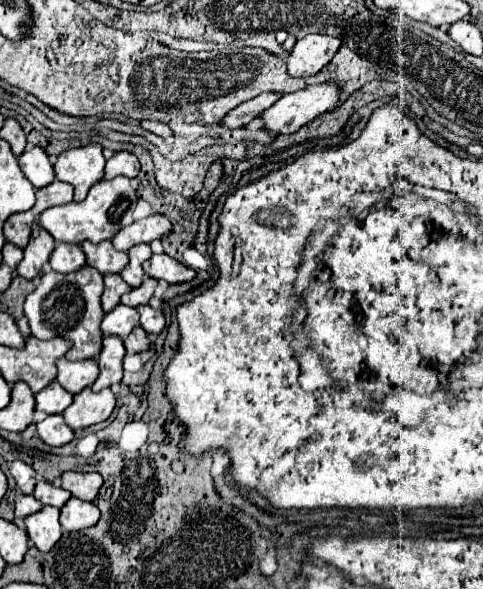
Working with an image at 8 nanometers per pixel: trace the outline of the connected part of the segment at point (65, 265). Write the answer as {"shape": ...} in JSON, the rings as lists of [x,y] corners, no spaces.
{"shape":[[[57,243],[51,253],[51,269],[59,273],[73,273],[85,265],[85,253],[75,243]]]}

